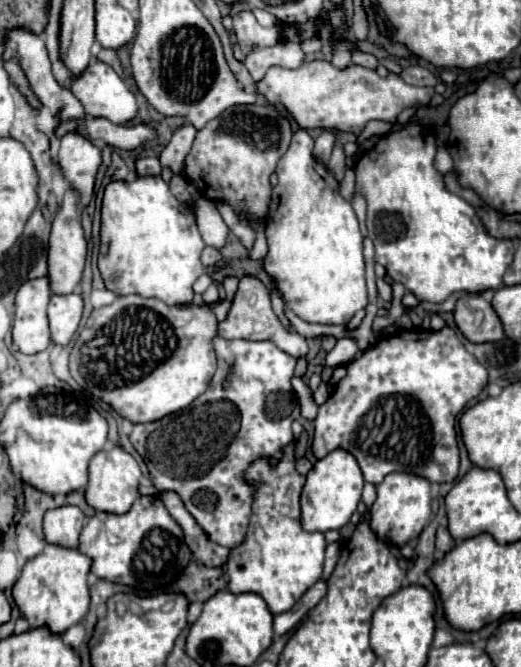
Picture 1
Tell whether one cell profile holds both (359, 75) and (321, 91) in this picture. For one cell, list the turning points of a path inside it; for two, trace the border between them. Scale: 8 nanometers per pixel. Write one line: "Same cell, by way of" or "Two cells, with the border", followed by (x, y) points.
Same cell, by way of (339, 80)

